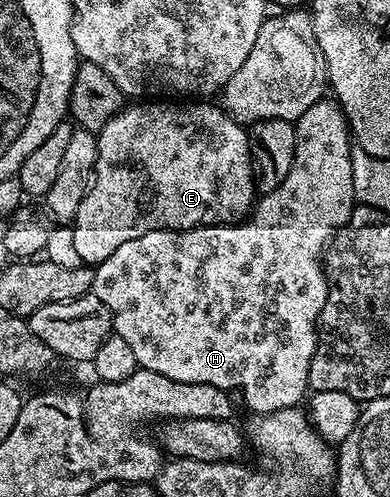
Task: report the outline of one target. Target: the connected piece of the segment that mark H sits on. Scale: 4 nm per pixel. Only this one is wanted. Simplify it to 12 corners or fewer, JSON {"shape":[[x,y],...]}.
{"shape":[[335,99],[231,225],[146,231],[92,292],[139,368],[309,392],[358,204]]}

